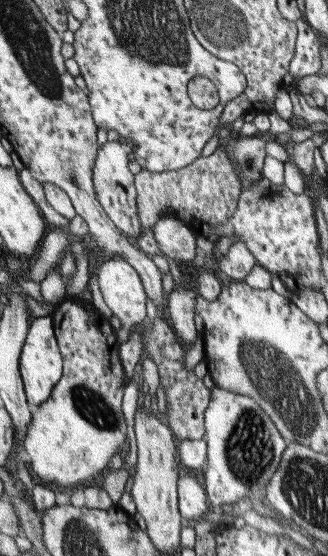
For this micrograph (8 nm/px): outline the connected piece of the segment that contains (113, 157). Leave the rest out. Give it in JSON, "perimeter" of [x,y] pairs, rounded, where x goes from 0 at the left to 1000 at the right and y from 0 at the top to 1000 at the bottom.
{"perimeter":[[[372,252],[326,254],[299,264],[296,282],[284,299],[284,333],[299,358],[335,396],[387,424],[430,424],[439,410],[424,397],[418,376],[418,342],[412,313],[396,308],[390,293],[405,264]]]}

